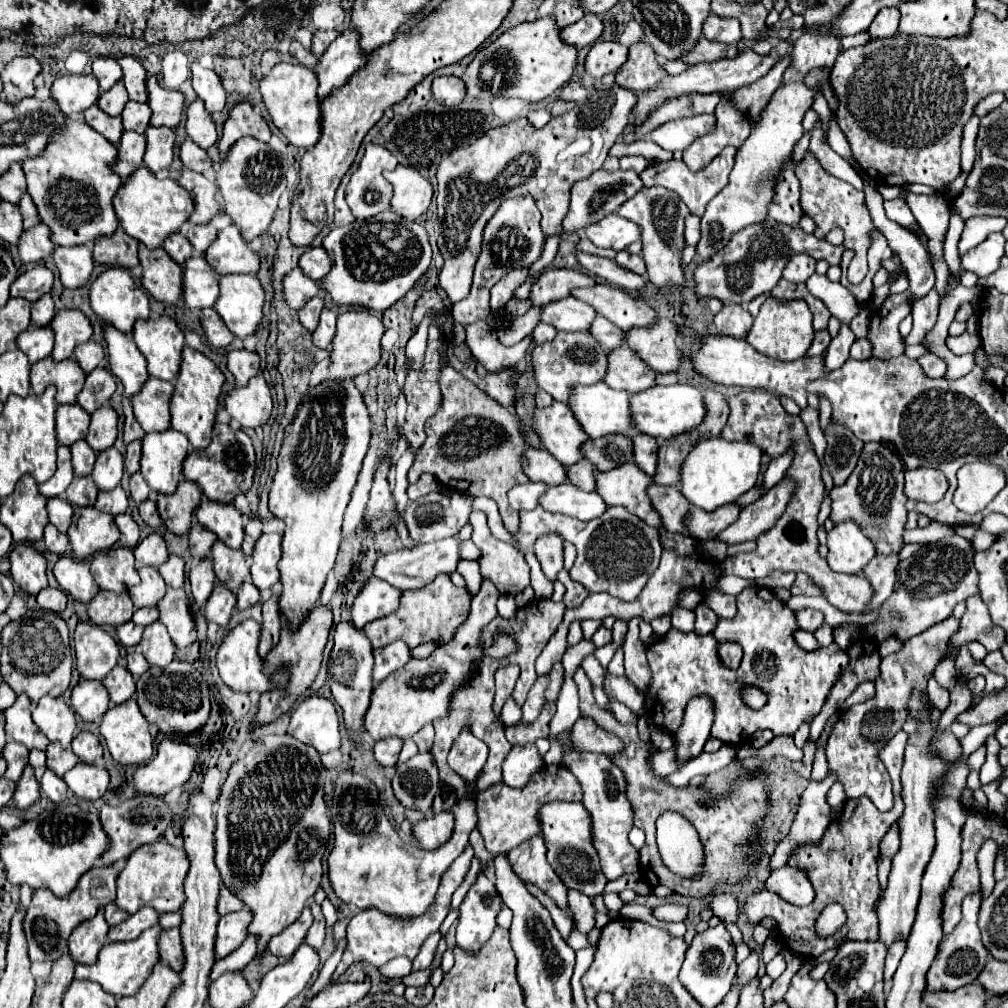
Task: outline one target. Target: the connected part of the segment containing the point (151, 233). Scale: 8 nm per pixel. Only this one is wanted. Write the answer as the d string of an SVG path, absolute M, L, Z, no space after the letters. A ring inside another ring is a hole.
M142 166L114 196L114 210L128 236L146 244L146 248L156 250L170 234L180 232L182 224L188 222L188 216L194 212L194 200L184 188L178 186L176 180L156 178L152 172L148 172L148 168Z

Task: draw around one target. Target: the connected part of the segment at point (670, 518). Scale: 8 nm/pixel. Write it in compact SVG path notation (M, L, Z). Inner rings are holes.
M652 484L648 488L648 494L652 498L654 508L660 512L666 530L672 534L690 536L688 528L684 528L684 516L688 516L688 508L692 504L688 504L688 500L684 500L684 496L680 496L680 490L674 486Z

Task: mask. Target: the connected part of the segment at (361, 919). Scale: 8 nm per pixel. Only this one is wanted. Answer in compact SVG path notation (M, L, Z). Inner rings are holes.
M468 844L468 848L464 848L464 852L454 860L454 864L448 868L448 872L444 872L444 880L440 882L440 888L436 892L436 900L434 900L432 908L428 908L430 914L426 912L424 914L426 918L424 916L418 916L422 920L418 920L418 918L414 918L414 920L394 920L390 916L384 916L382 912L378 912L374 908L372 910L358 912L350 920L350 924L348 924L348 946L346 946L346 950L342 954L338 968L336 968L331 977L331 983L337 982L339 977L344 973L344 970L348 966L356 964L356 962L368 962L368 964L372 964L376 968L382 968L386 962L390 962L392 958L398 958L398 956L408 956L410 960L414 960L414 956L416 956L422 940L426 940L426 934L436 932L440 928L440 924L444 922L444 918L446 918L446 914L450 910L450 898L452 898L454 890L462 884L468 868L470 868L472 856L474 856L474 850Z

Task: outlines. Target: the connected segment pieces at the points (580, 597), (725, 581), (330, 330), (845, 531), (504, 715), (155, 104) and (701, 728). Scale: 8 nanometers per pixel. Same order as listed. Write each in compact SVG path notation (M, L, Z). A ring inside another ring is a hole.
M562 570L562 572L558 574L558 580L566 586L564 602L566 602L566 606L568 606L568 608L576 608L576 606L580 606L580 604L588 598L588 594L590 594L590 592L588 592L584 586L576 584L576 582L568 576L568 570Z
M734 575L720 576L717 588L724 594L737 596L745 588L756 587L754 581L740 578Z
M324 308L322 316L320 316L320 324L314 330L314 344L318 348L330 348L334 334L336 334L336 314L332 310Z
M852 520L840 522L828 532L828 550L830 568L842 574L862 574L864 566L876 556L872 540Z
M510 698L510 700L504 704L504 708L502 708L502 712L500 712L500 718L502 718L502 722L504 722L506 726L516 726L516 724L520 722L520 718L522 718L522 708L516 706L514 700Z
M156 76L148 78L146 88L148 88L148 106L152 108L150 124L176 128L184 118L184 94L178 90L162 88Z
M696 696L688 702L684 712L684 722L680 726L678 734L678 760L690 760L696 758L712 728L714 710L712 710L712 698L710 696Z

